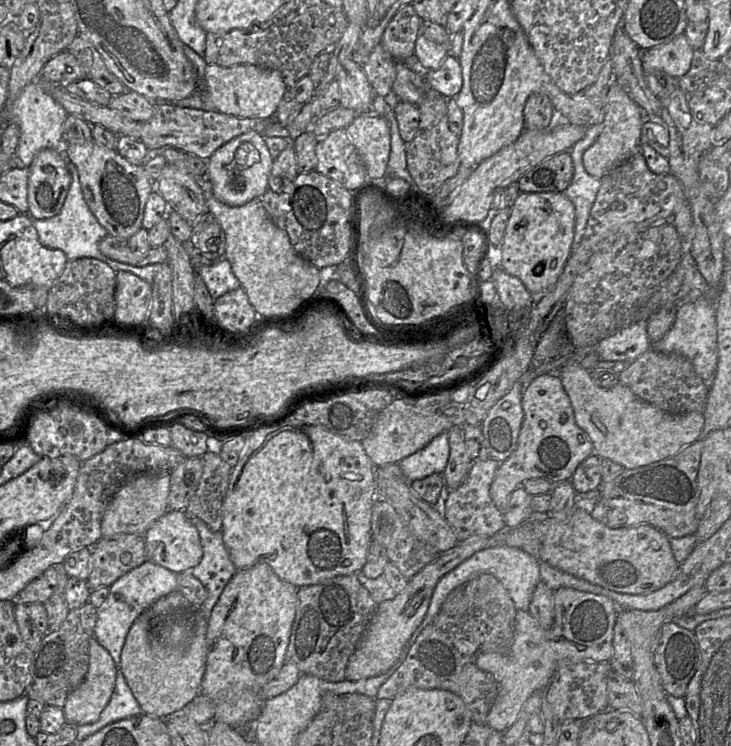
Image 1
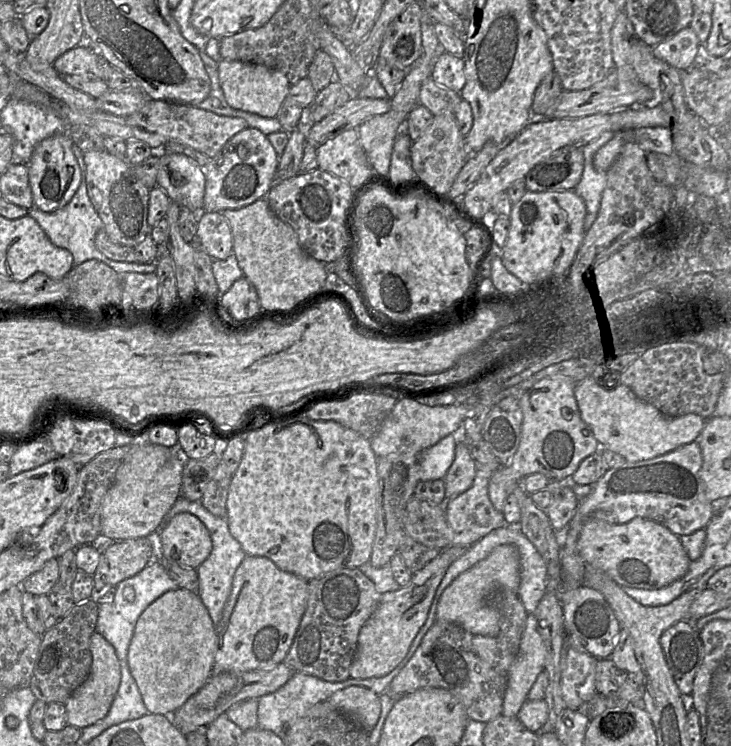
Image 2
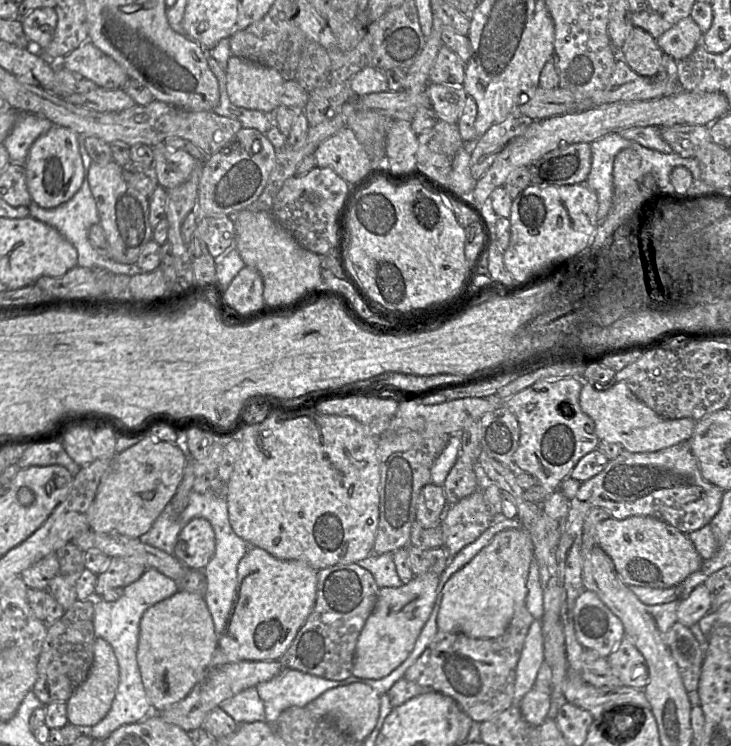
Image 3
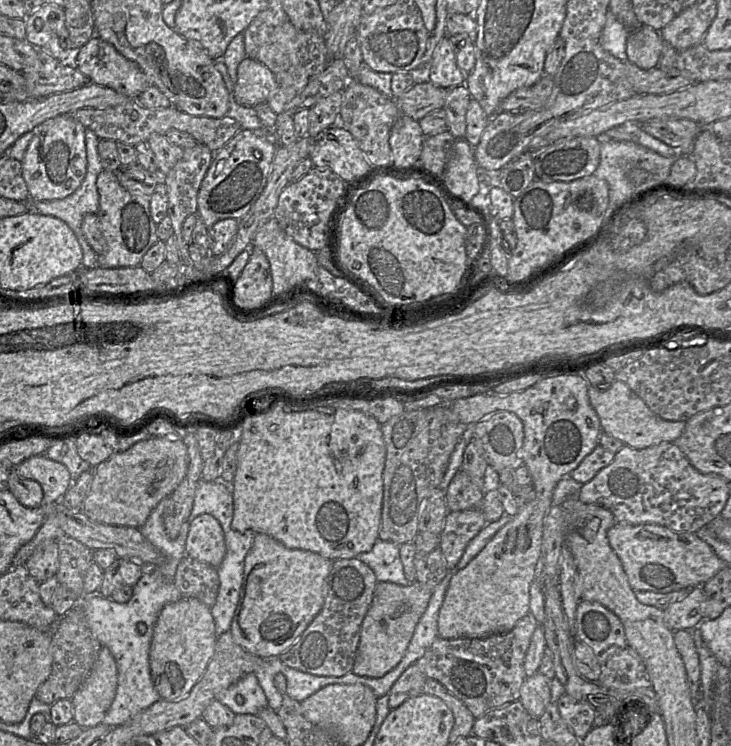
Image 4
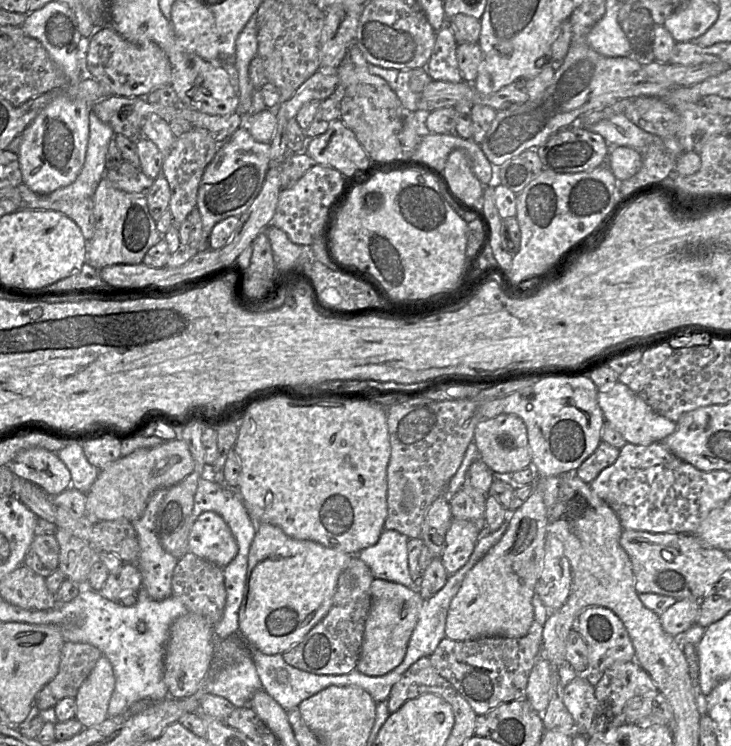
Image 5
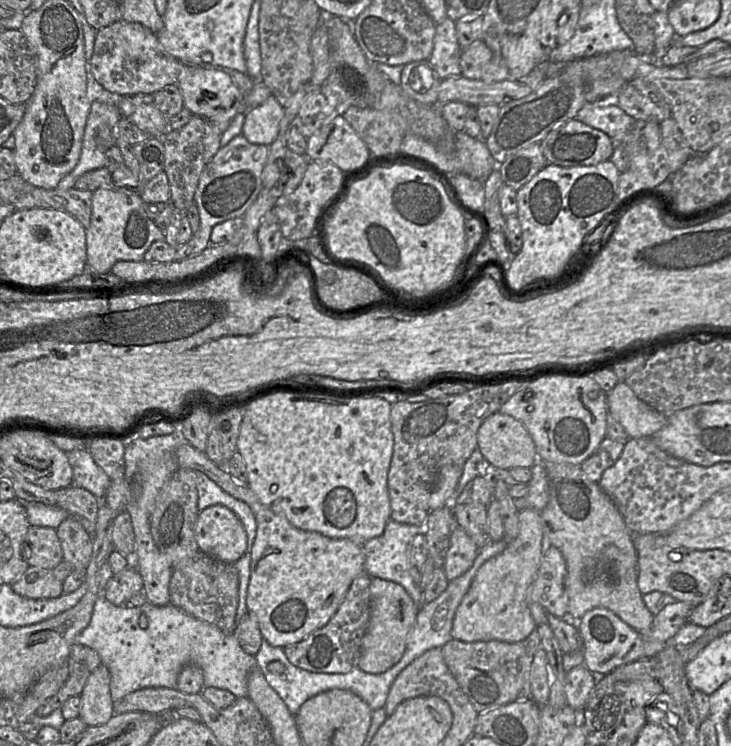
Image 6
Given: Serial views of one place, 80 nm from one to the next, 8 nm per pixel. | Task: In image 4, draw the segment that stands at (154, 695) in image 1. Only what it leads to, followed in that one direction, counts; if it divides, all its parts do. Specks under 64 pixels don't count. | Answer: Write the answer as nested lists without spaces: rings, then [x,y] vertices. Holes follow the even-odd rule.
[[[182,597],[162,608],[149,652],[151,678],[160,699],[178,700],[191,691],[214,654],[217,638],[210,608],[200,600]]]

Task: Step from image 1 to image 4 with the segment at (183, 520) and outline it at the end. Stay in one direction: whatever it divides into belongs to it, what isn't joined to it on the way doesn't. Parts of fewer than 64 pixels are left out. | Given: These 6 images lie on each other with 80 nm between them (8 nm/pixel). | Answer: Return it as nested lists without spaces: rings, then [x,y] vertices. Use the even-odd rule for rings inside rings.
[[[210,514],[197,516],[190,524],[185,543],[186,556],[218,567],[226,554],[224,533]]]

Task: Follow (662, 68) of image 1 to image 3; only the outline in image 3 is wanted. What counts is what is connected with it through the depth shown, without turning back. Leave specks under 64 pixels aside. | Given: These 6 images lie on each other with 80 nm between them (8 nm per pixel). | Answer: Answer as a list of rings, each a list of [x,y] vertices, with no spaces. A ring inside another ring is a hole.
[[[691,16],[683,18],[656,41],[663,53],[675,61],[689,56],[701,43],[703,33]]]

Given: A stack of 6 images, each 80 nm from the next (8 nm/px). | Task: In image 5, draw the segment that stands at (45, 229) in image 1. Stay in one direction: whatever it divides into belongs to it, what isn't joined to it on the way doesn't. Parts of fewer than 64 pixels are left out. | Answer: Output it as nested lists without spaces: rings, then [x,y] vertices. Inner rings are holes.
[[[92,111],[89,115],[89,136],[83,167],[76,180],[49,195],[51,201],[93,198],[99,182],[106,172],[106,152],[115,137],[113,129]]]

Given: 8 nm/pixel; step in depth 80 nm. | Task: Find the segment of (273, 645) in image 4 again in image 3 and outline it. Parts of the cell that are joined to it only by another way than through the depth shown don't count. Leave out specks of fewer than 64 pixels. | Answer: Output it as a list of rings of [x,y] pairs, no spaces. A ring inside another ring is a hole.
[[[250,546],[237,569],[237,587],[217,647],[231,662],[279,660],[313,610],[317,570],[302,560],[281,560]]]

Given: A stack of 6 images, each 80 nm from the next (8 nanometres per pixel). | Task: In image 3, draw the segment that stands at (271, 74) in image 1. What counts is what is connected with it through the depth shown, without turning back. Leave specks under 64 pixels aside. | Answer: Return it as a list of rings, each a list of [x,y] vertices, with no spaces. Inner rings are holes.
[[[231,56],[227,62],[226,90],[238,107],[274,114],[280,106],[285,80],[274,68]]]

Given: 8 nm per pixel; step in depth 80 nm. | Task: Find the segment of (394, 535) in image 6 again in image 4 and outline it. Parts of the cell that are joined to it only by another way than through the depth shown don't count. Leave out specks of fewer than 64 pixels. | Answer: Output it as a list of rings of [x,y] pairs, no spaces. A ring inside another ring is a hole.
[[[378,538],[370,551],[360,553],[356,557],[373,570],[378,581],[399,585],[411,583],[404,574],[400,545],[395,542]]]

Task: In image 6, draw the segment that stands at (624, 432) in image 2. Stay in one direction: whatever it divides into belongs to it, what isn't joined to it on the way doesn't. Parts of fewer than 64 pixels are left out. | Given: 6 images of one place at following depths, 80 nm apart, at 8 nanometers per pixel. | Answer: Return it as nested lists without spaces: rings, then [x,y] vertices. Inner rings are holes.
[[[619,381],[606,393],[607,411],[623,426],[630,438],[651,437],[666,425],[667,417],[639,399],[624,381]]]

